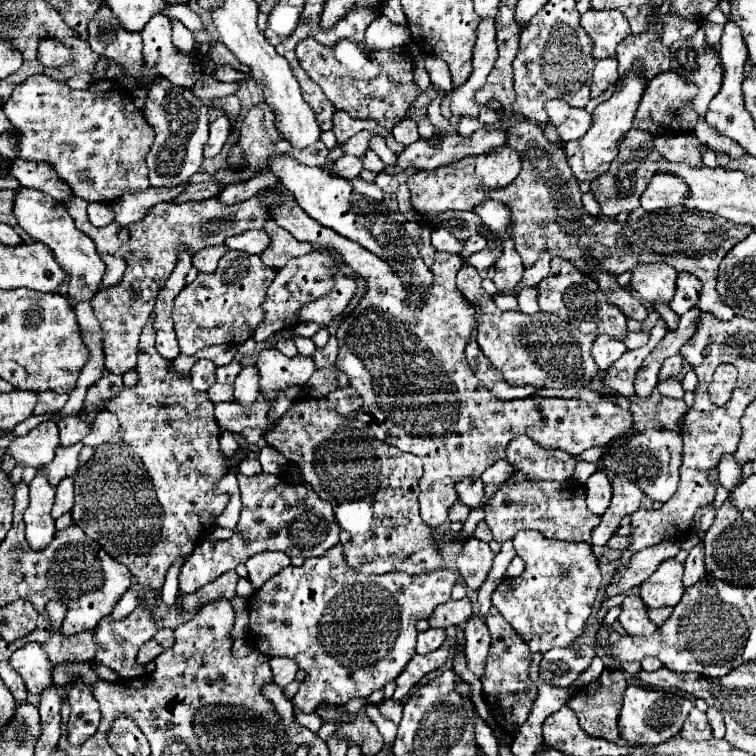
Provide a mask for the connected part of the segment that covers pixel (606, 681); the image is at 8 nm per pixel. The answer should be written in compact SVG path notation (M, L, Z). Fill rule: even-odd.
M607 665L603 669L603 673L599 675L599 681L593 681L591 685L577 687L573 697L571 697L571 701L569 701L569 707L579 717L581 729L587 731L593 737L601 737L601 739L607 739L607 741L623 745L625 741L619 735L617 717L619 717L619 709L621 709L621 701L623 701L623 691L625 689L627 689L627 681L625 681L621 669L615 669L613 665ZM611 681L619 681L619 683L611 683Z

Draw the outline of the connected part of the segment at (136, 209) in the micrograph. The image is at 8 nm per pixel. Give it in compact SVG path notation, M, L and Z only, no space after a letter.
M179 185L173 189L149 187L139 193L127 193L127 197L121 197L119 201L111 203L111 209L115 209L115 223L127 229L127 225L139 221L147 213L147 209L151 209L155 203L171 201L171 197L175 199L183 189L185 185Z

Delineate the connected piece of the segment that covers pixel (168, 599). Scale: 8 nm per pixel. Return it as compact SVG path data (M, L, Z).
M175 563L175 565L169 569L167 577L165 577L165 585L163 585L161 597L163 597L163 601L165 601L169 607L175 605L175 597L177 597L177 575L179 575L179 571L181 571L181 565L183 565L183 563Z

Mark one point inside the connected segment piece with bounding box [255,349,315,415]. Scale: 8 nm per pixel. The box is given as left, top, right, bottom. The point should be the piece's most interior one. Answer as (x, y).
(276, 372)

